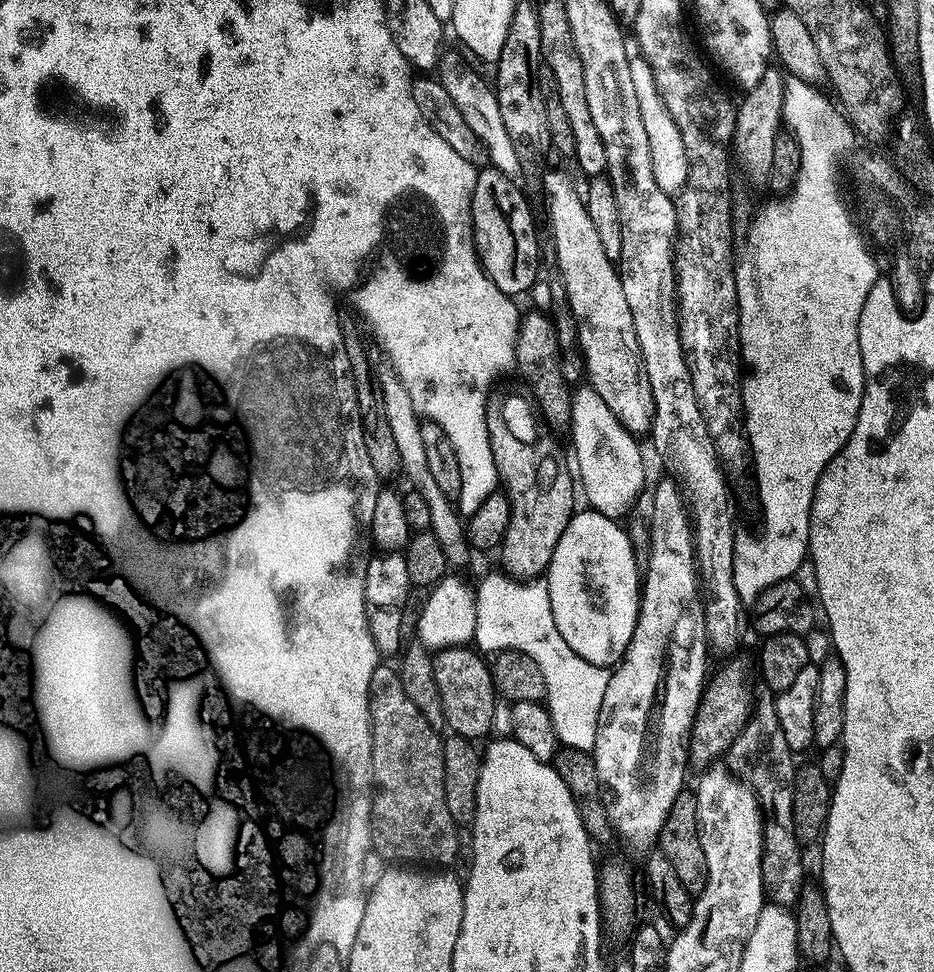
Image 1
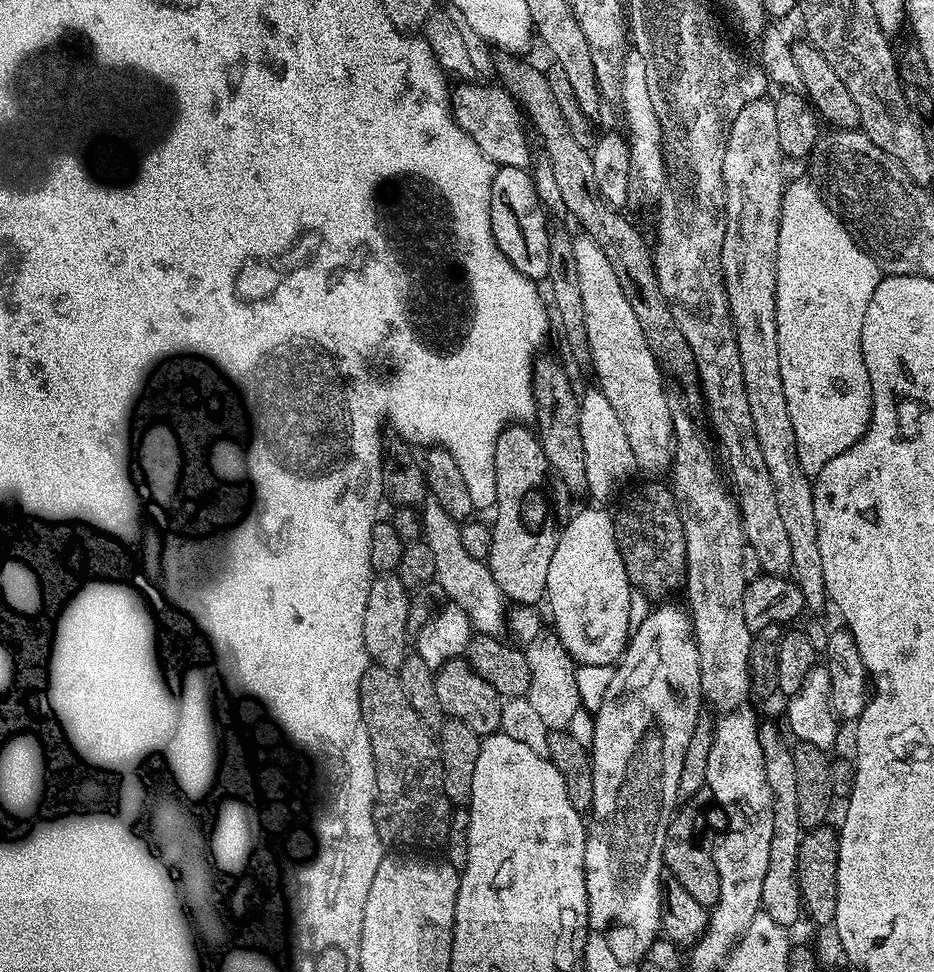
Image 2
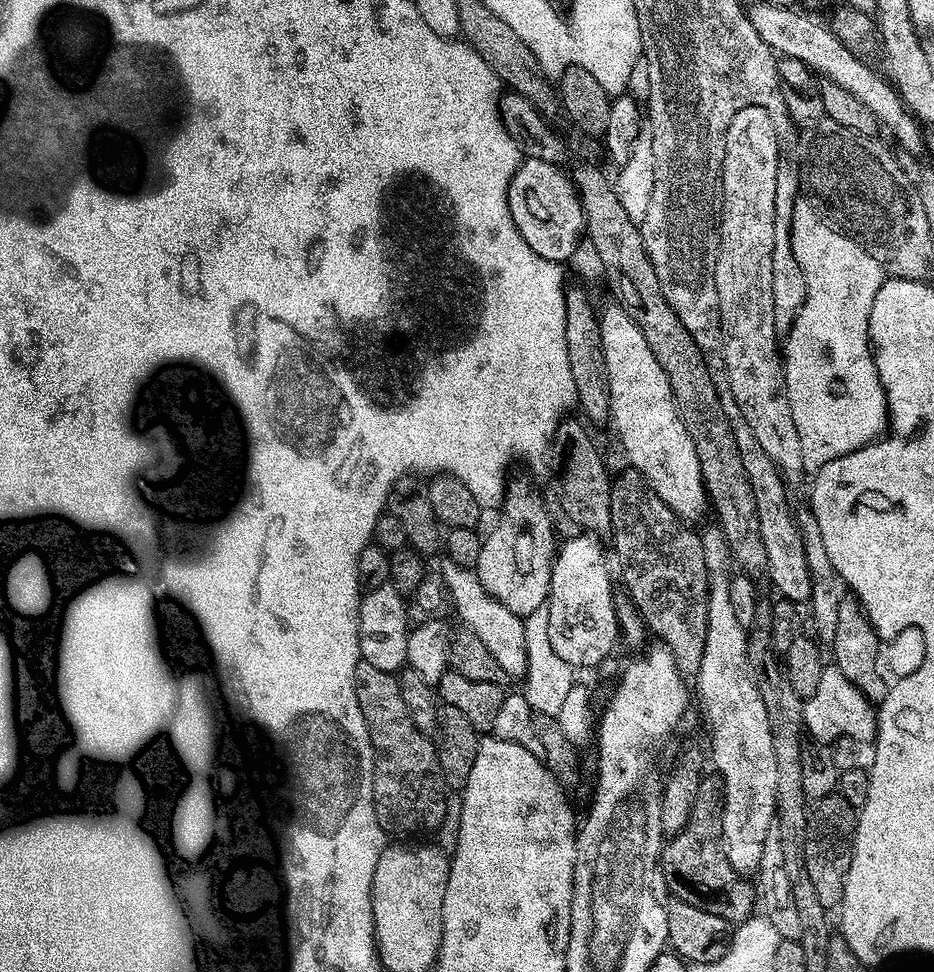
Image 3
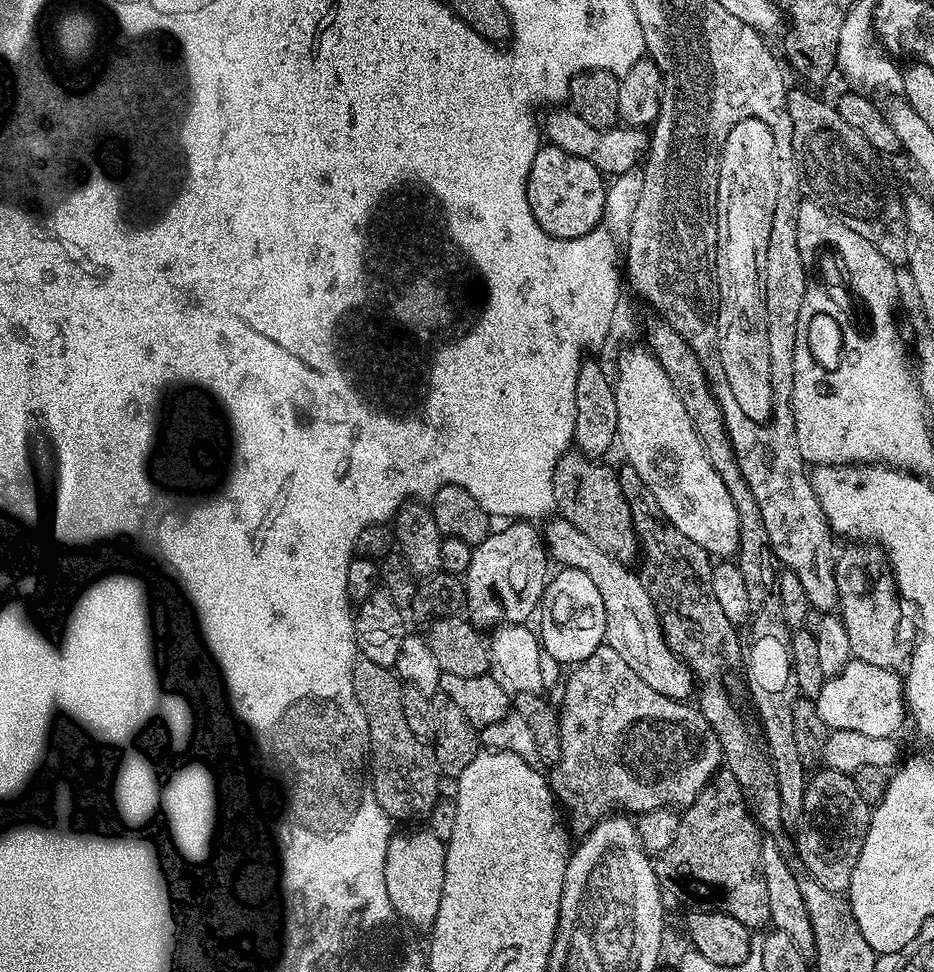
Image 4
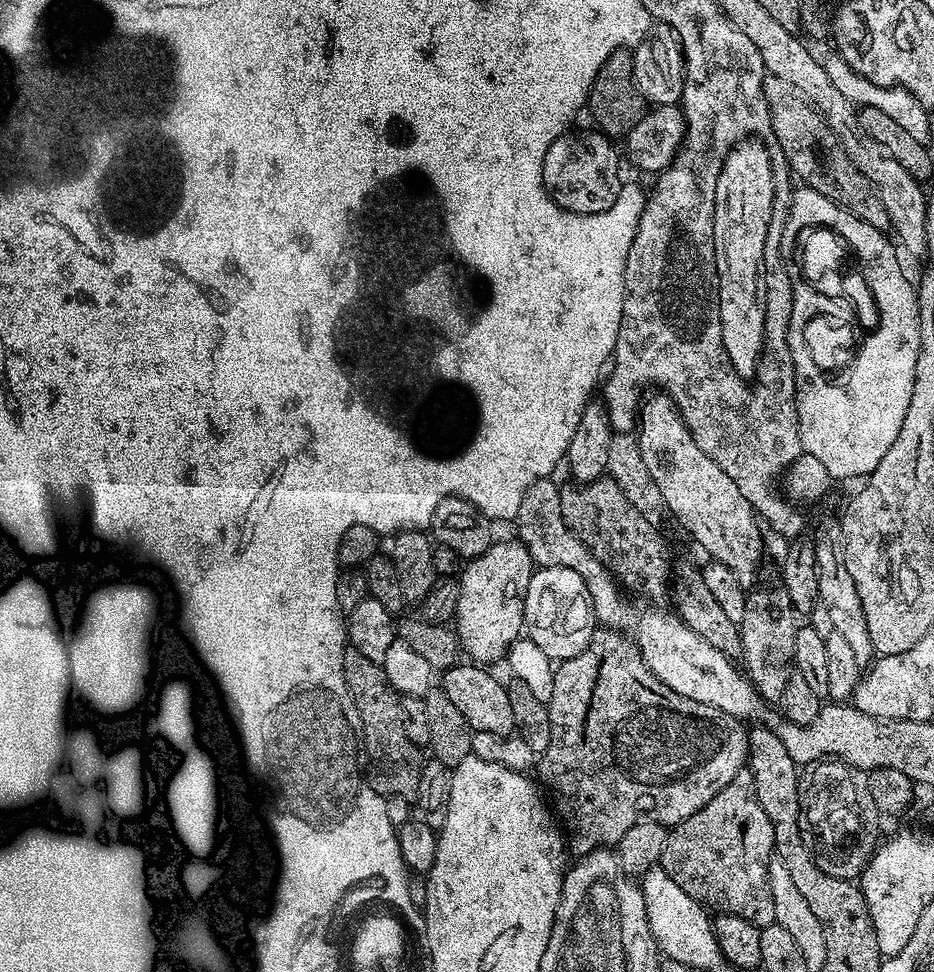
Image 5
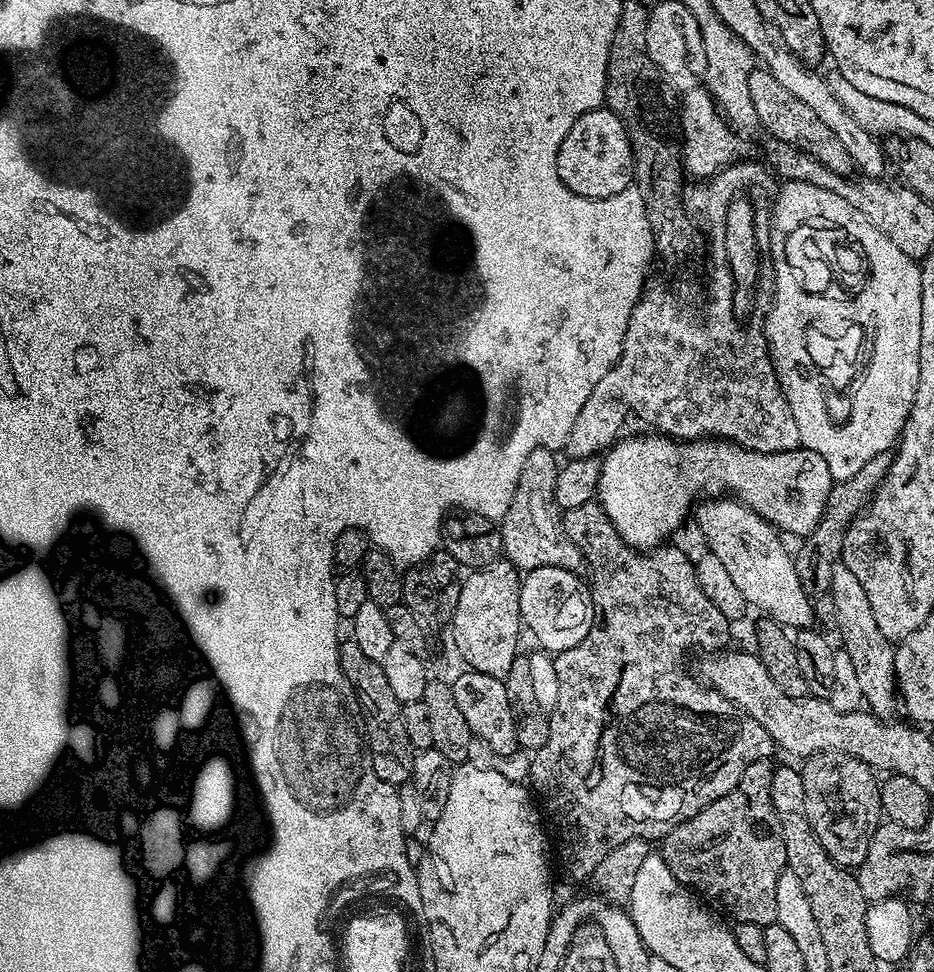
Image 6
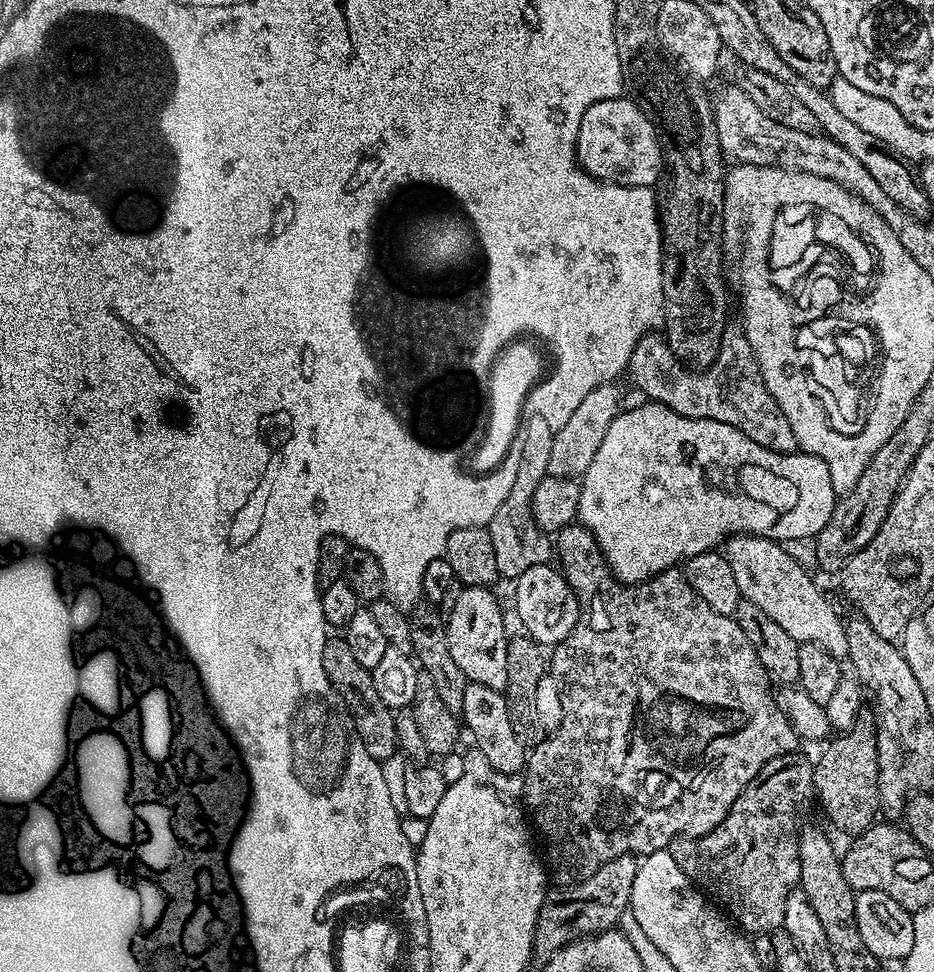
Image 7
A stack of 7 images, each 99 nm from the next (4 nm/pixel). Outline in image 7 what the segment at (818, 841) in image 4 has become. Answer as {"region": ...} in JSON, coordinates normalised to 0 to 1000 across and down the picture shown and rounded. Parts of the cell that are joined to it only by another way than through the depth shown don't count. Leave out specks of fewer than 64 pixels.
{"region":[[[923,730],[911,751],[888,760],[884,769],[887,771],[872,782],[869,791],[873,822],[878,822],[878,827],[893,851],[900,852],[904,856],[912,856],[911,858],[925,856],[943,834],[937,736],[933,731]]]}

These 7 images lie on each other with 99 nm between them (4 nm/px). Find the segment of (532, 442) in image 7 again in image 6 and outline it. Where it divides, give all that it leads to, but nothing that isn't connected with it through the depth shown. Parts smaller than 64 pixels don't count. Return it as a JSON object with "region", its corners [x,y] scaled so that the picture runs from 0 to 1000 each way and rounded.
{"region":[[[574,461],[563,467],[563,475],[559,475],[559,488],[555,488],[555,500],[550,504],[550,512],[546,512],[546,525],[542,525],[540,534],[534,536],[537,553],[537,572],[545,576],[558,590],[564,591],[580,582],[593,582],[602,586],[610,586],[618,591],[626,587],[627,581],[619,562],[610,558],[610,549],[604,544],[602,525],[595,516],[595,488],[597,485],[596,466],[590,461]]]}

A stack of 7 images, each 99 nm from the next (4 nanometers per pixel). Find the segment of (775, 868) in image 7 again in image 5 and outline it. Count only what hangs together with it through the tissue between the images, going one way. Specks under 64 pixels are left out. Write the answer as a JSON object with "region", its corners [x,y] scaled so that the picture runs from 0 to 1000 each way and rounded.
{"region":[[[798,788],[794,792],[790,792],[790,796],[786,796],[786,800],[782,805],[777,805],[777,809],[773,809],[773,813],[769,813],[769,817],[764,817],[764,821],[760,821],[760,825],[756,825],[756,829],[752,829],[752,833],[739,837],[739,842],[734,842],[729,848],[723,849],[716,855],[713,862],[713,874],[709,874],[707,880],[706,892],[711,893],[713,899],[717,899],[717,903],[722,903],[722,907],[726,907],[726,912],[730,912],[730,916],[734,916],[734,920],[739,920],[744,926],[753,927],[759,935],[777,941],[789,941],[790,944],[797,944],[810,955],[816,956],[831,950],[829,944],[829,920],[824,920],[824,907],[822,906],[822,889],[828,884],[829,850],[824,846],[824,842],[820,842],[820,833],[816,833],[816,825],[812,825],[805,794]]]}

